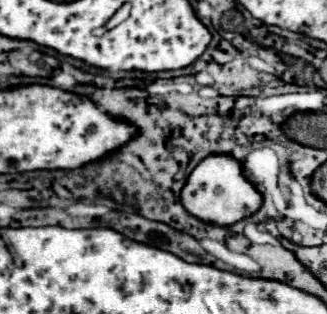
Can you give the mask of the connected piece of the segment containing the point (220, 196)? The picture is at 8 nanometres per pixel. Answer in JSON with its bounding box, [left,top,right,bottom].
[181,155,261,225]

